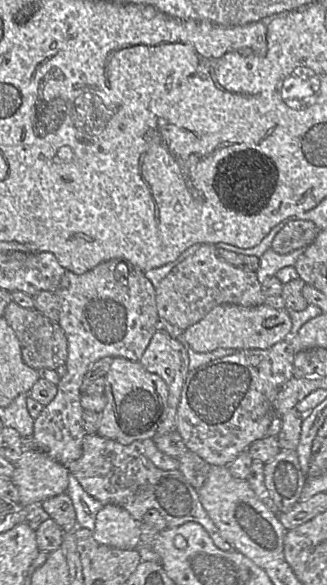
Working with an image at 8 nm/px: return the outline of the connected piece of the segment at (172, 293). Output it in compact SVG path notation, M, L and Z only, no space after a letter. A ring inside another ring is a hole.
M202 244L191 256L176 265L156 289L159 319L185 330L217 305L236 304L253 307L264 304L265 296L256 272L235 267L215 255L216 246Z

